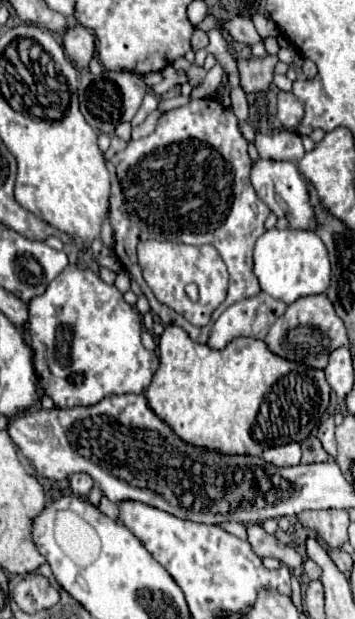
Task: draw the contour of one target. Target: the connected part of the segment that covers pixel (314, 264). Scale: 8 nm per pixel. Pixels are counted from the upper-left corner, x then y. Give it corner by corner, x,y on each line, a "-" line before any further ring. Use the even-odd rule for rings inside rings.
270,229
266,231
254,247
254,275
260,281
264,293
282,303
290,305
300,297
326,293
330,287
330,261
322,239
316,233
306,233
304,229

